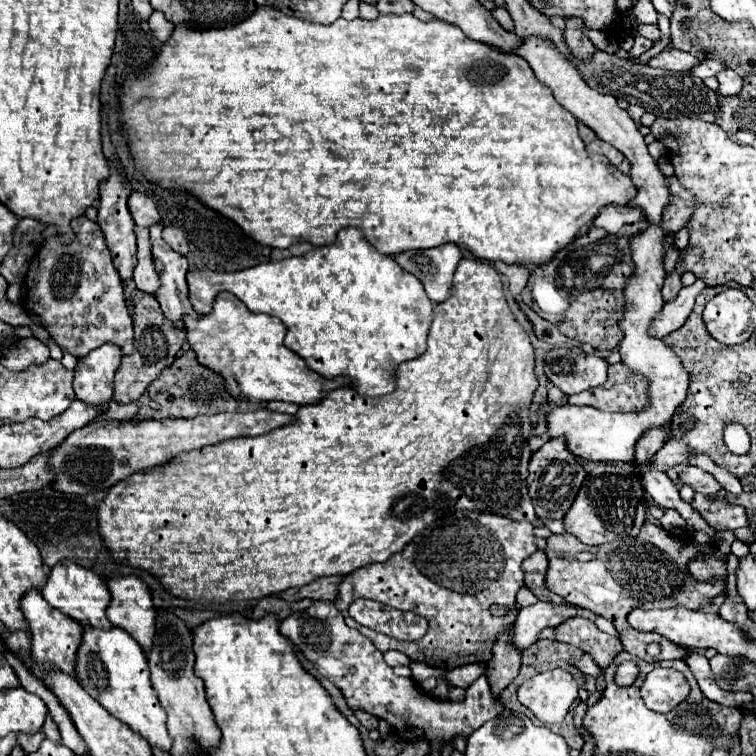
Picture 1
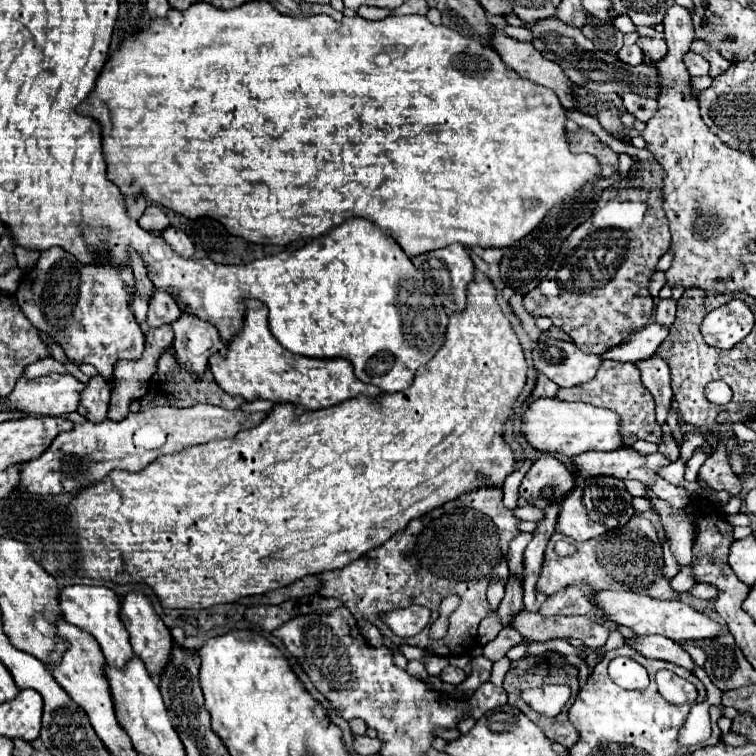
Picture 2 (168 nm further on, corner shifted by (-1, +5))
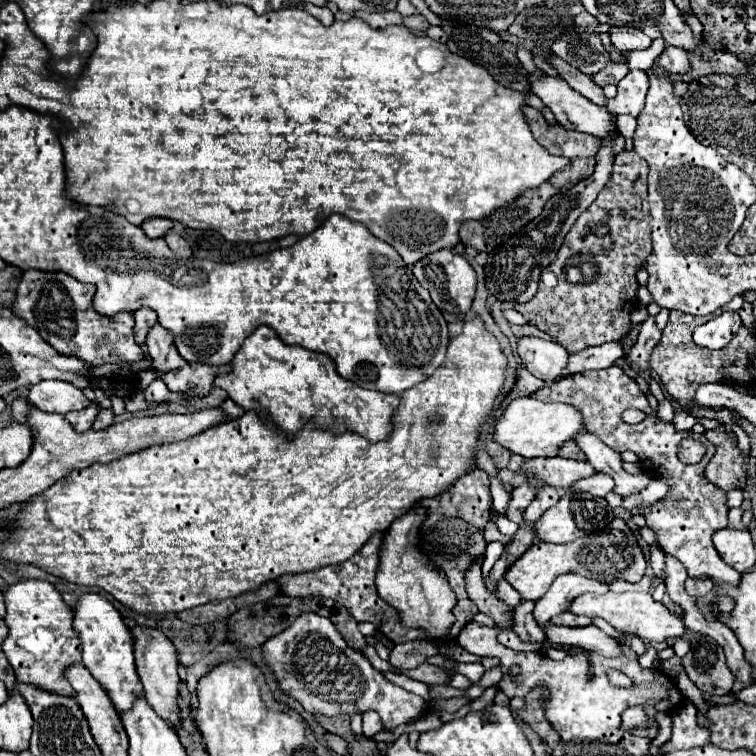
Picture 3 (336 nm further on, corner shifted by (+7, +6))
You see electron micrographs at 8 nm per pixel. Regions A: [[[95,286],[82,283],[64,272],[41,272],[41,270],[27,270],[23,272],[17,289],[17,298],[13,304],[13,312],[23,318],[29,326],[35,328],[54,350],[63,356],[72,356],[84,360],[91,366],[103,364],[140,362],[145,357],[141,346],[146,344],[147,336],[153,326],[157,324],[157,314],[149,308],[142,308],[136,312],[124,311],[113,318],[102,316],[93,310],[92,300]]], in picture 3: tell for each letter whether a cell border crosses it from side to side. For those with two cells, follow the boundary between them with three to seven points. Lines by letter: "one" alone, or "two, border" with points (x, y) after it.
A: two, border (133, 313), (133, 337), (140, 346)

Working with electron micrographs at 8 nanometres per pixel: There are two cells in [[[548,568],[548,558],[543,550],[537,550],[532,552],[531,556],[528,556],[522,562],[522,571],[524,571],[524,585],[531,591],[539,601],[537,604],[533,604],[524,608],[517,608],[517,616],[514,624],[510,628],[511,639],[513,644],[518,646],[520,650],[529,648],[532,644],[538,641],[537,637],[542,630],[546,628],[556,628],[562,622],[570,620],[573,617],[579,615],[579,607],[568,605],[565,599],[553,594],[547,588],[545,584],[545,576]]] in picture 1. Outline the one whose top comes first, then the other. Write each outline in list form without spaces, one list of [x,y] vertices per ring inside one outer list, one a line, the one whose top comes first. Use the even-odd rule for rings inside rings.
[[[543,550],[532,552],[522,562],[524,571],[524,585],[531,591],[539,601],[552,602],[552,604],[565,604],[565,599],[553,594],[545,584],[545,576],[548,568],[548,558]]]
[[[538,601],[524,608],[517,608],[517,616],[510,628],[513,644],[520,650],[529,648],[538,641],[537,637],[546,628],[556,628],[562,622],[579,615],[579,607],[552,602]]]

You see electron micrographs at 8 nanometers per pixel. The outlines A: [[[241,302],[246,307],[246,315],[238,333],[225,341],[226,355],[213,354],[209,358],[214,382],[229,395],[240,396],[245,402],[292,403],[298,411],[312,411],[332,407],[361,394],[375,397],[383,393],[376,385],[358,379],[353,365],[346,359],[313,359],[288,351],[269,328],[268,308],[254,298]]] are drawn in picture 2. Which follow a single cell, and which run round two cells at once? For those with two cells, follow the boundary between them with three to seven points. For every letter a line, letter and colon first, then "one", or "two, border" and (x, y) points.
A: one

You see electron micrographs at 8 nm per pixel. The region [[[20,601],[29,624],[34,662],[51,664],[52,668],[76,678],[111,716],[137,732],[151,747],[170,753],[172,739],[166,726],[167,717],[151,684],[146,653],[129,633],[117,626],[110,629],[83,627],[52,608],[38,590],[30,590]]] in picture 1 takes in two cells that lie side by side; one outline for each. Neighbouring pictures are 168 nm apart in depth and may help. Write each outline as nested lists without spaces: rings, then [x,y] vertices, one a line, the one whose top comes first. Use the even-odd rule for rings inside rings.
[[[30,590],[20,601],[21,610],[30,629],[31,658],[35,663],[51,664],[52,668],[56,668],[72,678],[77,678],[77,652],[79,645],[83,642],[83,625],[69,619],[66,614],[57,610],[57,608],[52,608],[38,590]]]
[[[84,627],[83,642],[76,661],[77,682],[100,706],[119,722],[137,732],[151,747],[170,753],[172,739],[166,726],[166,713],[150,679],[146,653],[121,628]]]

